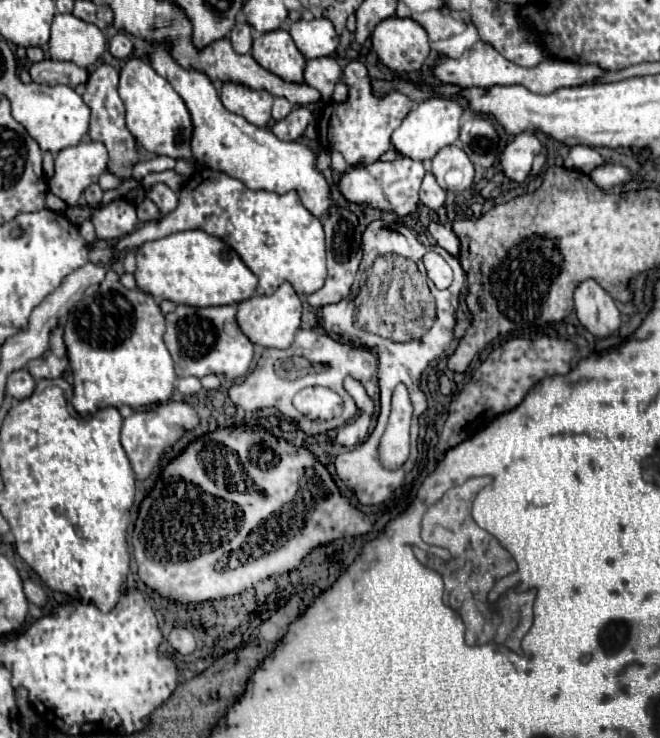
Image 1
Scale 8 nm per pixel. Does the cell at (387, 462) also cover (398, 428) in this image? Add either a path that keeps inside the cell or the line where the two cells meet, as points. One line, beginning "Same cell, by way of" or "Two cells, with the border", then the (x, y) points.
Same cell, by way of (388, 445)

